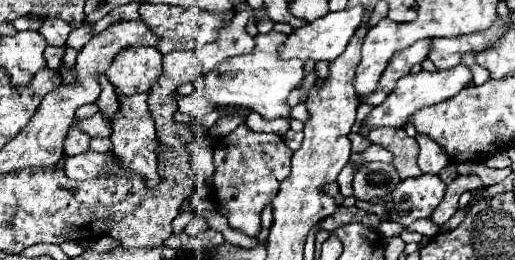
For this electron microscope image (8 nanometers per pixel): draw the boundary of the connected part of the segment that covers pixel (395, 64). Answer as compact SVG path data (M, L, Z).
M420 39L420 41L416 41L412 47L396 53L396 55L390 59L386 71L382 73L382 79L380 79L380 83L378 83L378 89L376 89L372 95L368 95L368 99L360 99L360 103L370 103L370 105L374 105L374 107L380 105L380 103L394 91L396 81L402 79L404 75L408 75L410 69L412 69L416 63L422 63L422 61L428 57L430 47L432 47L432 39Z

